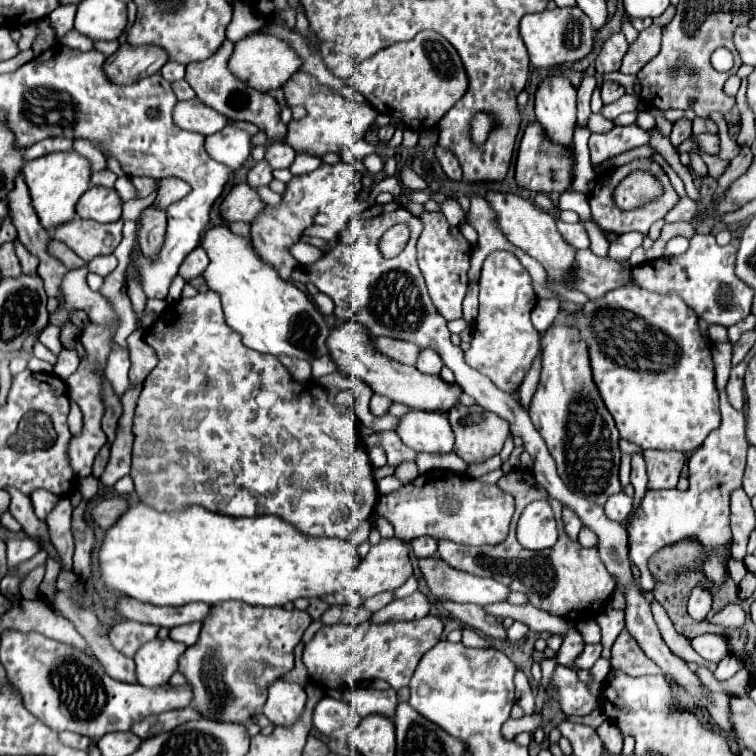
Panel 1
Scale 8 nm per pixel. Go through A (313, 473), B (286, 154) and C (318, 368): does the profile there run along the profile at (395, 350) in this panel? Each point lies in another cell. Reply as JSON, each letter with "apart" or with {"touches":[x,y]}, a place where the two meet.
{"A":"apart","B":"apart","C":"apart"}

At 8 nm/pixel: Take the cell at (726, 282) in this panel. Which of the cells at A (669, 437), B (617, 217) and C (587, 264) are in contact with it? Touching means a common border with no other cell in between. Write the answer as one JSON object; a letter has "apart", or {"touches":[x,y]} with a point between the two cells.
{"A":{"touches":[669,293]},"B":"apart","C":{"touches":[631,275]}}

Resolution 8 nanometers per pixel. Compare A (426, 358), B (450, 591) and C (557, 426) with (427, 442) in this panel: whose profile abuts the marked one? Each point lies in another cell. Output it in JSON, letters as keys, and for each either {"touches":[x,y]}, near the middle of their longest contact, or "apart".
{"A":"apart","B":"apart","C":"apart"}

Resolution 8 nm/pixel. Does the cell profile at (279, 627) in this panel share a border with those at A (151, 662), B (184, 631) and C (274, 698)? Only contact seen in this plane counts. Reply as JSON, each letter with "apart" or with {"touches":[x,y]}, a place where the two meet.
{"A":{"touches":[179,658]},"B":{"touches":[198,636]},"C":{"touches":[267,692]}}

